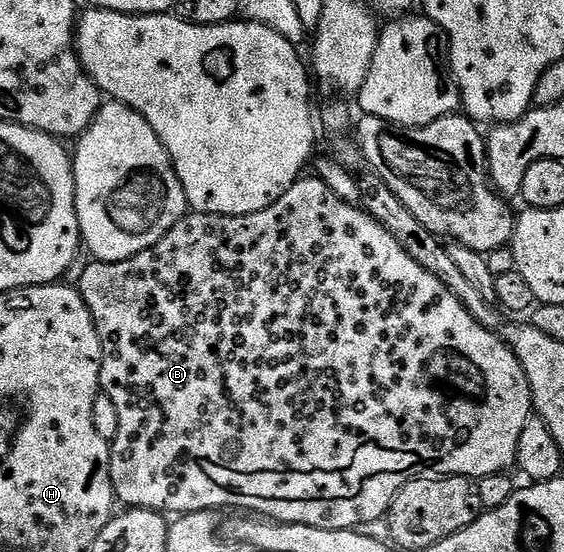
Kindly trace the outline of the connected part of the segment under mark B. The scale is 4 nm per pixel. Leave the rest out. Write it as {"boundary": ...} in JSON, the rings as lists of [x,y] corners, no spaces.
{"boundary":[[[303,177],[293,183],[268,209],[260,209],[260,213],[247,215],[200,215],[188,213],[156,245],[144,249],[144,253],[136,253],[136,257],[128,257],[119,263],[87,262],[82,269],[82,275],[76,280],[78,291],[84,297],[84,305],[94,318],[94,324],[102,346],[102,368],[100,369],[100,391],[116,405],[116,413],[120,420],[120,429],[116,429],[116,437],[110,443],[110,476],[114,486],[114,497],[119,504],[130,509],[157,511],[169,513],[177,517],[193,511],[208,511],[223,509],[222,507],[243,507],[243,512],[257,513],[270,521],[279,523],[299,523],[300,525],[316,525],[316,529],[360,529],[365,523],[371,523],[383,518],[389,511],[396,493],[408,481],[423,477],[441,477],[444,475],[465,475],[468,479],[479,481],[488,475],[501,475],[509,472],[515,466],[520,445],[520,433],[524,433],[524,425],[532,418],[532,393],[528,385],[528,377],[524,377],[524,369],[514,356],[514,350],[503,341],[501,334],[495,333],[489,327],[482,327],[464,309],[464,305],[444,285],[444,281],[436,281],[424,265],[416,265],[404,249],[400,249],[400,241],[384,229],[361,206],[346,204],[332,193],[325,181],[317,177]]]}

